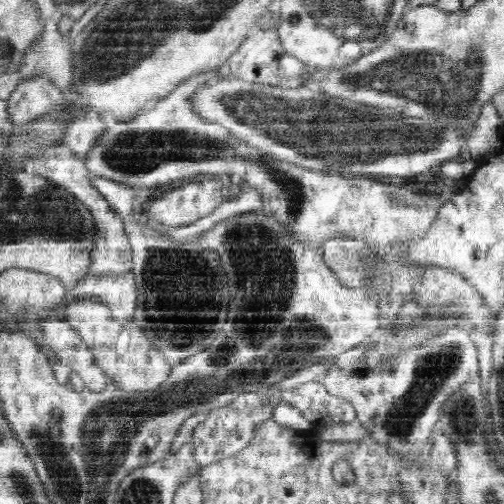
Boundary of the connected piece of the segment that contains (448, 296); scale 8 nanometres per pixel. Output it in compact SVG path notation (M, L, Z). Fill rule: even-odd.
M436 266L428 268L422 274L422 278L418 280L418 284L411 289L408 296L410 297L410 302L420 302L425 304L425 306L447 306L451 308L451 312L462 312L464 322L468 322L474 330L486 332L486 334L494 334L496 314L488 307L488 303L484 302L484 297L462 275L456 272Z

